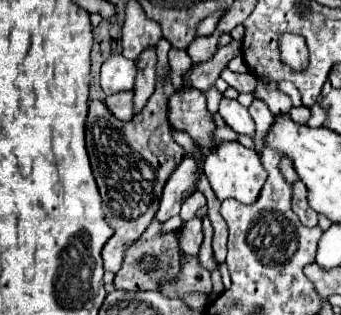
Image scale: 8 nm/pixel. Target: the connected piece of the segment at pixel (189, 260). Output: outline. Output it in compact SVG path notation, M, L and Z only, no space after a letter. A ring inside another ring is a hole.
M184 255L182 259L182 271L176 281L164 283L162 293L168 297L182 295L186 291L200 291L200 293L210 293L212 291L212 281L210 281L210 271L206 271L196 257Z

